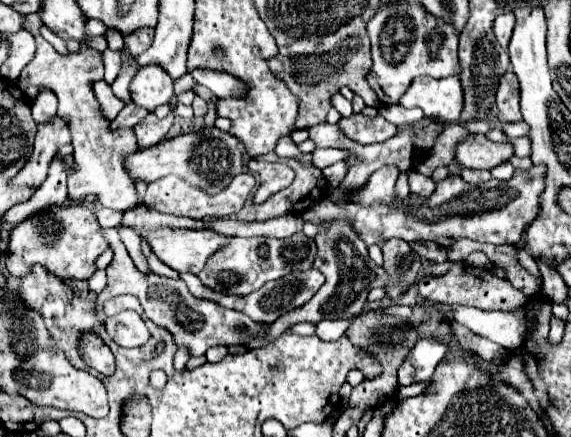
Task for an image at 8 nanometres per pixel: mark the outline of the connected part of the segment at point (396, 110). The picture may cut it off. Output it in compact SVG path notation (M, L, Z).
M398 104L396 106L380 106L378 112L380 112L380 116L384 116L388 122L392 122L396 126L400 126L400 124L412 124L412 122L424 118L424 112L420 108L408 110L408 108L402 108Z

